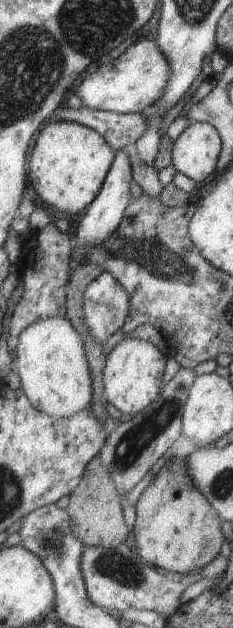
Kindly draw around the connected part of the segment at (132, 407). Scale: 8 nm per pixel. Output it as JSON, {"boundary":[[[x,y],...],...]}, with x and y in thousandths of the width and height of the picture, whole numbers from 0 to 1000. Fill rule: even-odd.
{"boundary":[[[528,540],[455,564],[438,616],[459,640],[528,661],[575,661],[631,648],[682,629],[708,564],[614,540]]]}

